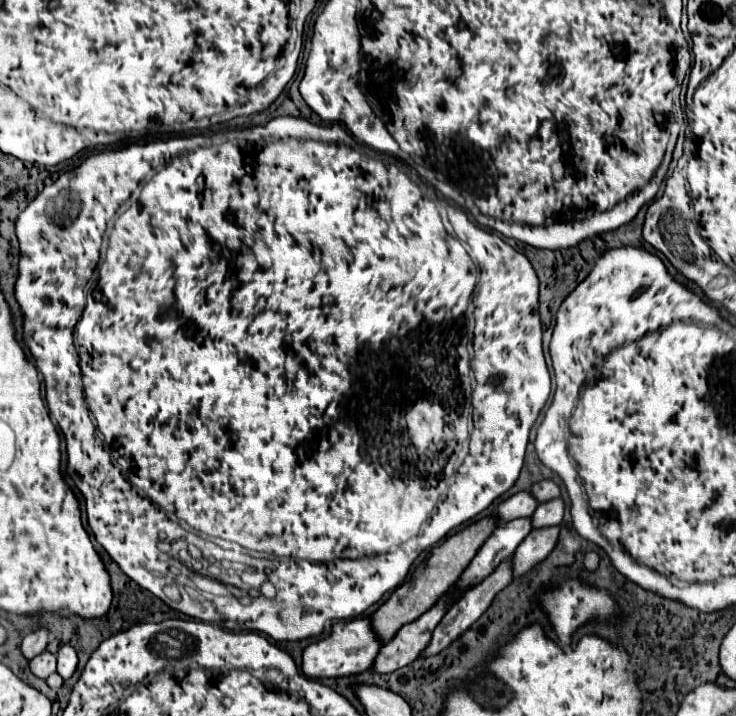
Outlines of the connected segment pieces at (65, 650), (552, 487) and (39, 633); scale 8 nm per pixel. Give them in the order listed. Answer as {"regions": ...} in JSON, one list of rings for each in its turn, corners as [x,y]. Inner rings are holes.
{"regions":[[[[68,644],[60,646],[60,650],[58,650],[58,654],[56,654],[56,660],[58,660],[56,672],[58,672],[64,680],[68,680],[68,678],[74,674],[76,664],[78,664],[78,656],[76,656],[74,648],[68,646]]],[[[544,480],[544,482],[538,482],[530,488],[530,494],[536,498],[538,504],[544,504],[548,500],[554,500],[560,496],[560,488],[558,484],[554,484],[552,480]]],[[[36,630],[36,632],[30,632],[28,636],[24,636],[24,640],[20,644],[20,650],[22,650],[24,658],[32,660],[40,652],[44,652],[44,648],[48,644],[48,636],[50,636],[48,630]]]]}

